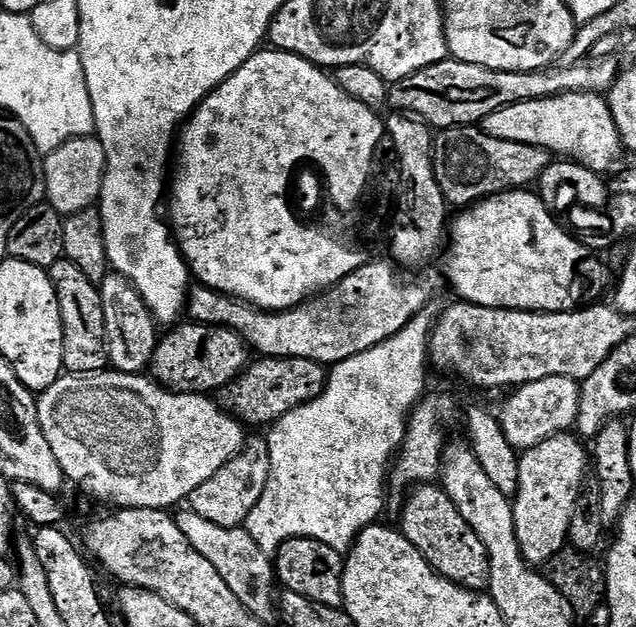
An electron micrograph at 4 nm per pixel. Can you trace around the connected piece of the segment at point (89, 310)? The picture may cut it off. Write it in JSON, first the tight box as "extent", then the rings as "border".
{"extent":[47,258,109,375],"border":[[[67,258],[55,261],[55,265],[51,265],[47,270],[51,285],[55,289],[55,297],[59,301],[65,346],[65,371],[70,375],[86,375],[106,370],[109,367],[109,354],[105,344],[105,318],[100,286],[92,283],[83,274],[83,269],[79,269],[79,265]]]}

